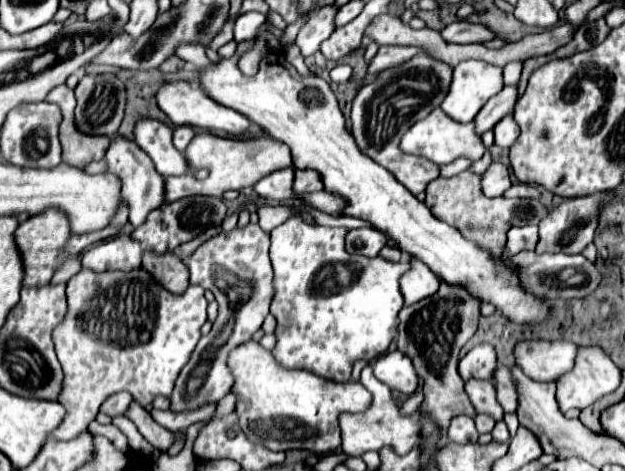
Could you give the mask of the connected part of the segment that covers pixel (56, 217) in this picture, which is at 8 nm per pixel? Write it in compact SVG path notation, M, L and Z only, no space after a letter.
M122 200L120 208L118 208L118 214L112 218L112 222L102 228L102 230L96 230L96 232L88 232L88 234L74 234L70 230L70 222L68 222L68 216L60 210L60 208L48 208L40 214L34 214L30 216L28 220L24 220L18 230L16 230L16 244L20 248L20 254L24 258L24 268L26 268L26 276L24 276L24 286L44 286L52 280L56 268L66 262L68 258L80 254L84 248L96 244L96 242L102 242L110 236L116 236L122 226L128 222L128 204Z

